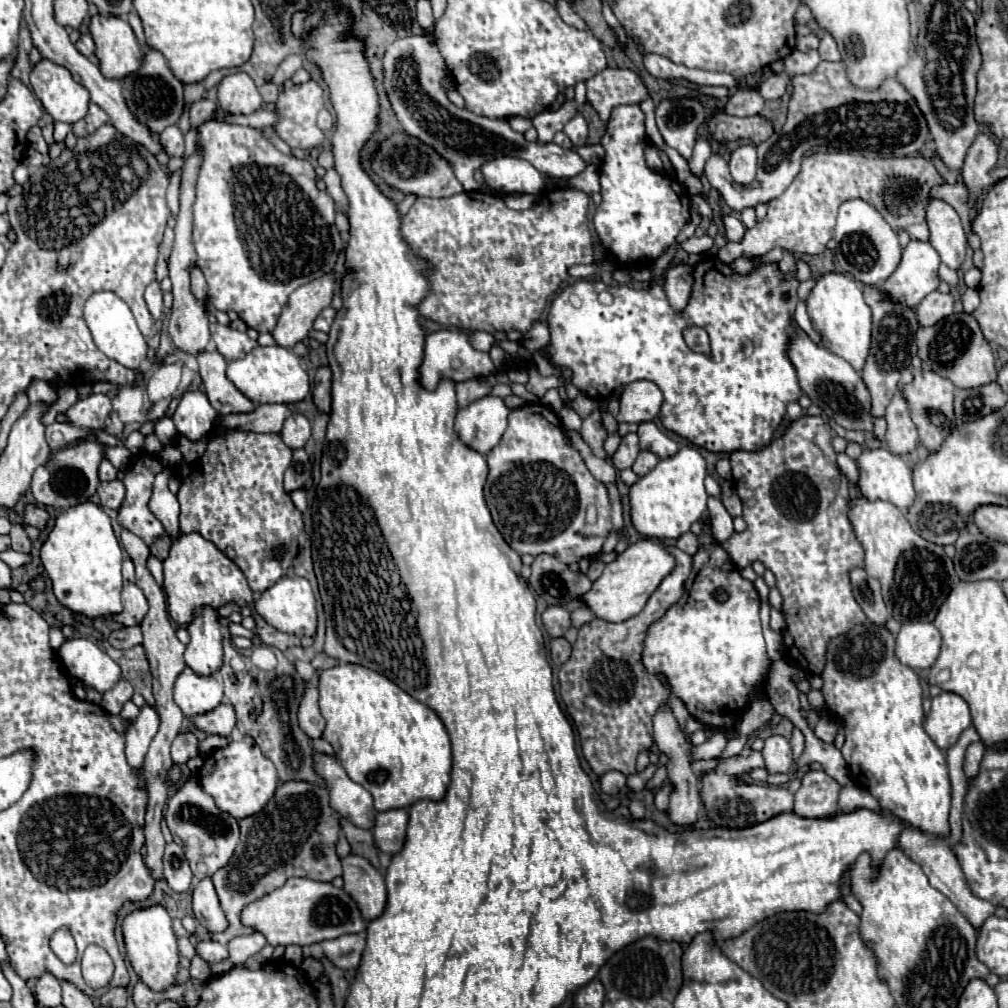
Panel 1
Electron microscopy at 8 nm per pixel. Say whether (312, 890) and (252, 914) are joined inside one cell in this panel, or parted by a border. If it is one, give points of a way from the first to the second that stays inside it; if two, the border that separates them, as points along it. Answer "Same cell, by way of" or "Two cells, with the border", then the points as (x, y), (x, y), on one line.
Same cell, by way of (301, 901)

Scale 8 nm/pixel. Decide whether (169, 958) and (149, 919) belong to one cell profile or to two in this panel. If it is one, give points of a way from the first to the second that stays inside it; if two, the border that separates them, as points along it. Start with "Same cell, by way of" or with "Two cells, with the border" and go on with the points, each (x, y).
Same cell, by way of (154, 939)

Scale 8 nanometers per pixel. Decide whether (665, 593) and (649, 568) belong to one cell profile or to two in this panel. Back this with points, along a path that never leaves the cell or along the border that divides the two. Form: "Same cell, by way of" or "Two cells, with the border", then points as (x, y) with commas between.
Two cells, with the border (620, 623), (638, 615), (644, 609), (655, 589), (659, 587), (661, 581), (675, 568), (675, 558), (664, 548), (663, 543)

